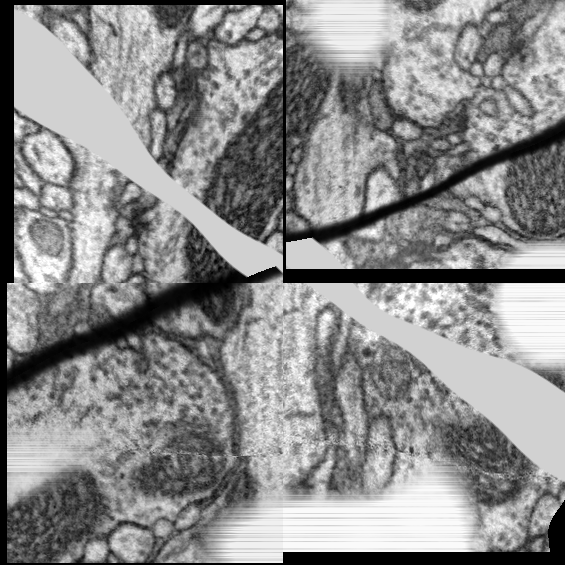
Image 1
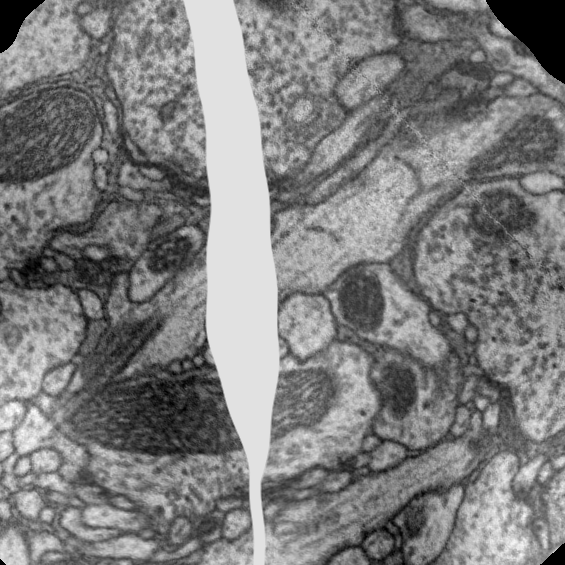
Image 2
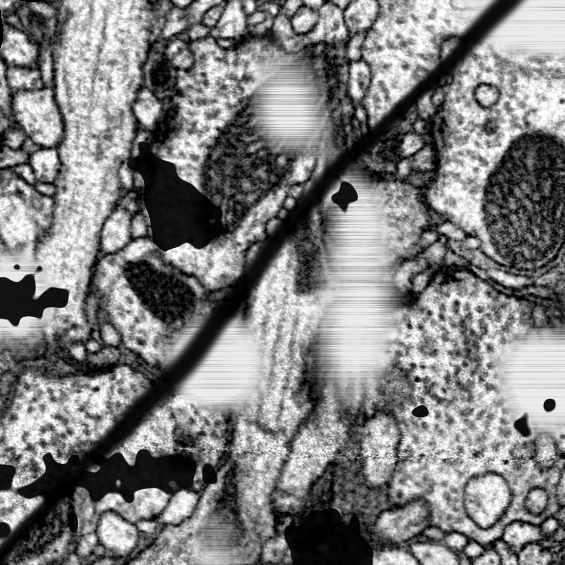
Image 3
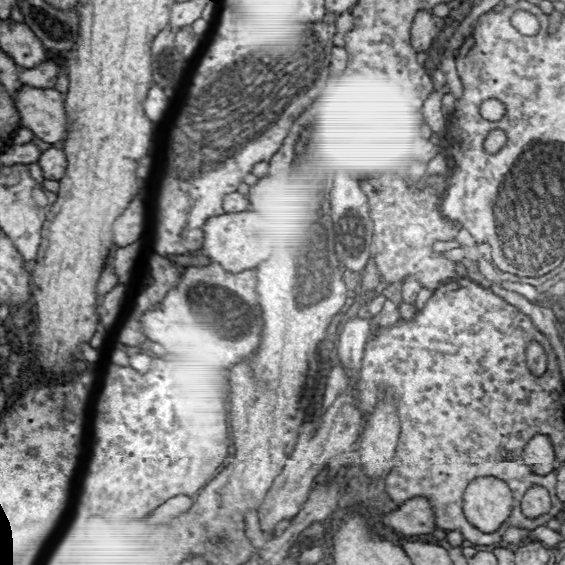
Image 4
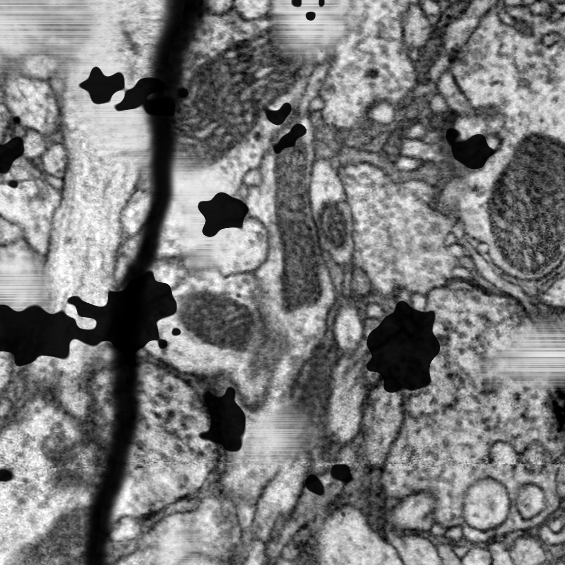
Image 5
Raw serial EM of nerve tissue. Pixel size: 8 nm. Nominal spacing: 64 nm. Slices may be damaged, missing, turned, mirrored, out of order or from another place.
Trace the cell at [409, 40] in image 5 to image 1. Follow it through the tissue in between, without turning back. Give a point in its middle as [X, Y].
[469, 42]

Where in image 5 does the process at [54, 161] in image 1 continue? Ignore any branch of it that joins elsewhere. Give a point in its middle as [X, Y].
[31, 100]

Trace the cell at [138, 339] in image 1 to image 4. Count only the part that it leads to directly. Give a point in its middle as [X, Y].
[140, 362]

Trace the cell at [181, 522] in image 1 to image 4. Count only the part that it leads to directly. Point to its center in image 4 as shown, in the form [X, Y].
[177, 505]

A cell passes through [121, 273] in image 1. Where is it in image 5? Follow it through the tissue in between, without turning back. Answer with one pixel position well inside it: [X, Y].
[139, 210]

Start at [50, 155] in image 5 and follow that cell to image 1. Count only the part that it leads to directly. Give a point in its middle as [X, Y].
[57, 198]

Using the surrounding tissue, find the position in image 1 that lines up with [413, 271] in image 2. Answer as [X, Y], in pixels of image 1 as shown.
[199, 362]

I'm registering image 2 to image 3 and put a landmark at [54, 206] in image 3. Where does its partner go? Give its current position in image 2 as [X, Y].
[402, 514]

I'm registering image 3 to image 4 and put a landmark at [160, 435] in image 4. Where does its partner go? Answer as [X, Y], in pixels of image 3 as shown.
[158, 423]

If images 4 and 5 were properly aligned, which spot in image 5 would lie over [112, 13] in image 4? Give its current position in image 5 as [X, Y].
[120, 8]

